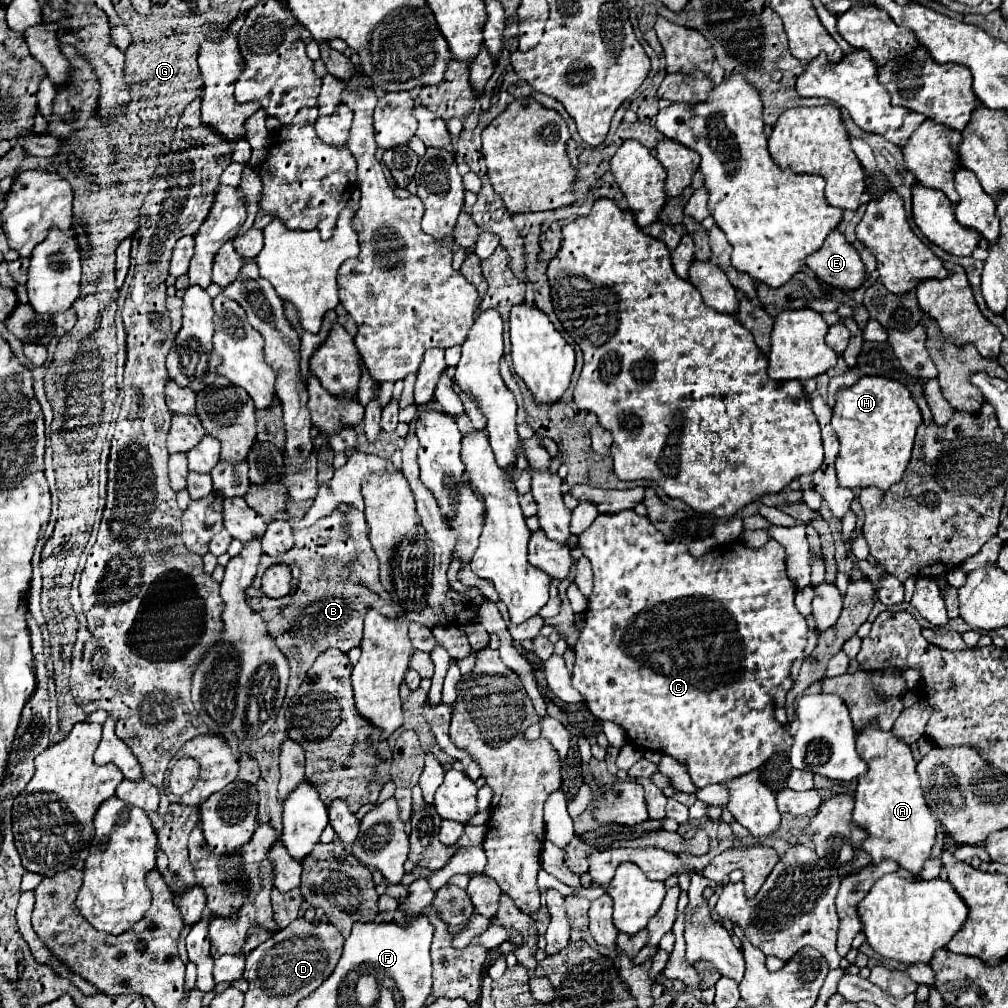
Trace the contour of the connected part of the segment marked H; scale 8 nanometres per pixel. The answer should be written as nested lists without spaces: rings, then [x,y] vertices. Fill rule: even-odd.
[[[863,376],[851,388],[843,388],[837,394],[839,394],[839,398],[835,400],[831,426],[841,444],[839,456],[835,460],[839,484],[845,488],[875,486],[879,490],[889,490],[889,486],[893,486],[895,482],[899,482],[903,478],[907,462],[911,458],[915,430],[921,422],[921,412],[919,412],[917,404],[913,402],[909,390],[901,382],[883,378],[883,376]]]

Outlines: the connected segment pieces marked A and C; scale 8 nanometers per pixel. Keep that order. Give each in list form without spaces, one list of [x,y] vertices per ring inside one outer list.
[[[867,726],[867,730],[859,732],[857,736],[857,752],[869,766],[867,774],[859,778],[853,808],[853,822],[867,832],[861,848],[871,856],[873,864],[891,858],[911,874],[919,874],[925,860],[931,856],[937,824],[929,806],[925,804],[911,748],[891,732],[881,732],[877,726]]]
[[[621,510],[617,514],[599,514],[593,520],[593,524],[579,534],[579,548],[593,566],[593,592],[589,596],[589,606],[583,614],[585,624],[573,648],[577,654],[575,670],[573,670],[573,686],[587,700],[587,706],[595,718],[611,720],[619,724],[625,730],[629,742],[639,746],[641,750],[669,754],[685,762],[689,776],[697,788],[735,780],[759,768],[773,754],[787,752],[791,748],[791,742],[793,742],[791,734],[787,732],[785,724],[779,724],[775,720],[773,696],[777,692],[777,686],[785,678],[789,678],[791,664],[803,654],[809,630],[807,630],[805,618],[797,612],[793,604],[793,596],[797,588],[785,572],[785,548],[777,540],[769,538],[767,544],[761,548],[749,548],[743,542],[733,542],[727,546],[713,548],[711,552],[695,558],[685,548],[685,544],[665,542],[665,538],[659,536],[659,530],[655,530],[655,526],[649,522],[647,516],[639,516],[635,510]]]

